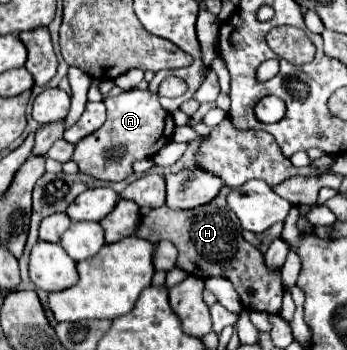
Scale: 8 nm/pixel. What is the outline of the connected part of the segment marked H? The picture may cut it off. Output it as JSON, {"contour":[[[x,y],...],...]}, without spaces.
{"contour":[[[224,187],[214,201],[188,211],[174,211],[166,205],[160,209],[152,209],[140,219],[136,235],[138,237],[156,235],[156,237],[144,237],[148,241],[160,241],[160,239],[172,241],[178,249],[178,261],[176,261],[178,269],[202,279],[224,277],[238,291],[246,311],[264,311],[268,315],[276,315],[282,309],[282,295],[284,295],[280,273],[270,271],[264,263],[264,255],[254,245],[244,241],[240,221],[226,205],[228,191],[230,189]]]}

